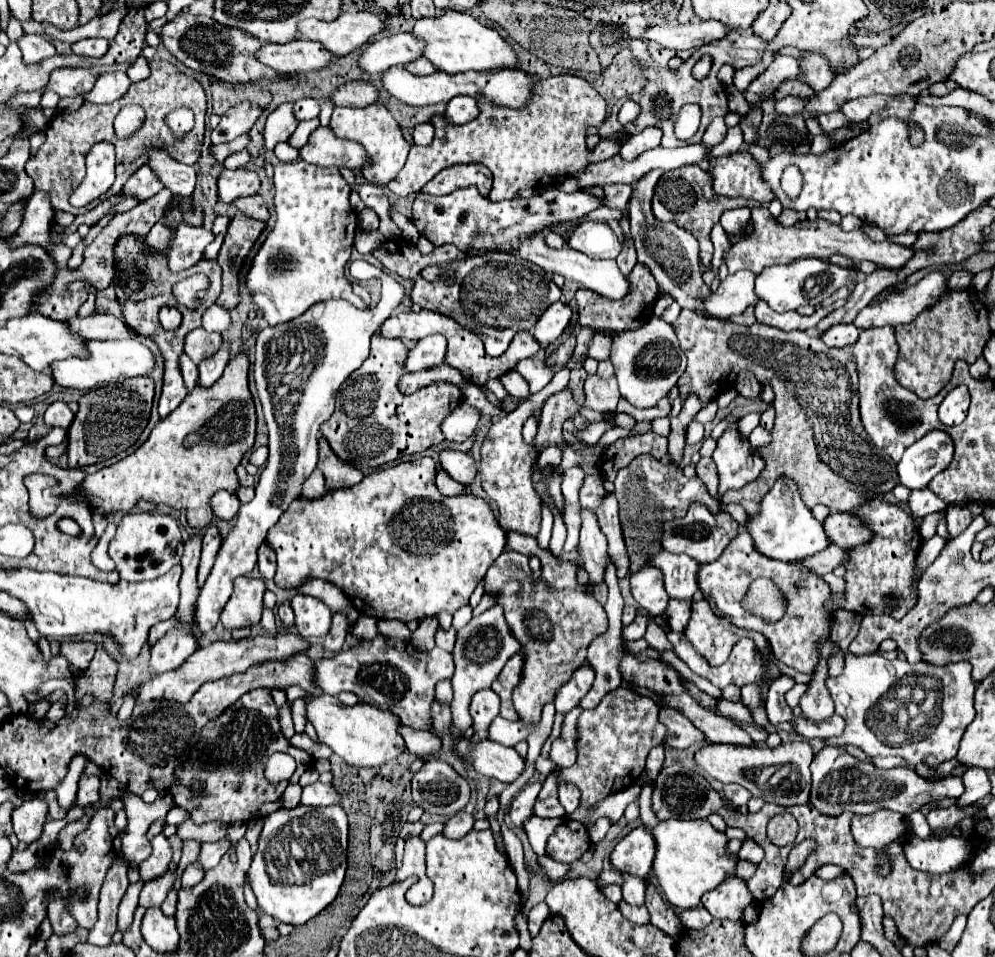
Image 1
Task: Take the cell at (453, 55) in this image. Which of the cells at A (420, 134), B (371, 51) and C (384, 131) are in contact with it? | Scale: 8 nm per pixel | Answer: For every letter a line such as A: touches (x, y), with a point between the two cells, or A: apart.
A: apart
B: touches (422, 39)
C: apart

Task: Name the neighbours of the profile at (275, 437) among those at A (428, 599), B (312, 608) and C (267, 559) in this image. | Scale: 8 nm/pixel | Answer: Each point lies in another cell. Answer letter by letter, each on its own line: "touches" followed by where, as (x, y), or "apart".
A: touches (279, 518)
B: apart
C: touches (256, 553)

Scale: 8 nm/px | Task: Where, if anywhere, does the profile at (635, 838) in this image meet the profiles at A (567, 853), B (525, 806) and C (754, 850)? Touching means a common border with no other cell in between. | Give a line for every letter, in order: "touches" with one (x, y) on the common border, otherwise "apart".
A: apart
B: apart
C: apart

